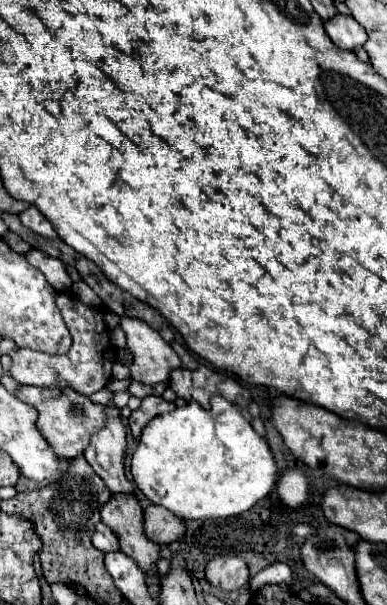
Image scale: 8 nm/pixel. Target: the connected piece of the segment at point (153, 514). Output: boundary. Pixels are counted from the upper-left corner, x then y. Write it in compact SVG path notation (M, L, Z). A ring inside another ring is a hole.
M151 504L143 512L143 532L155 544L171 544L179 536L183 536L185 526L175 514L171 514L163 506Z

